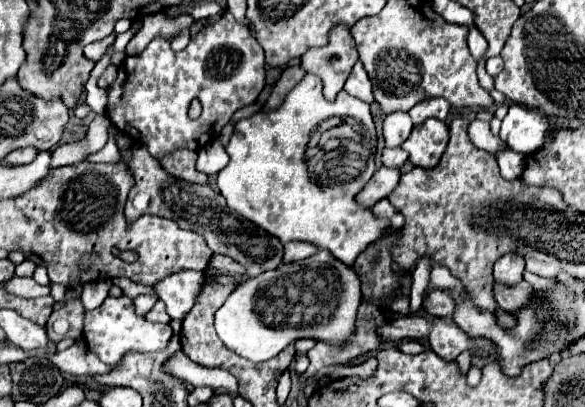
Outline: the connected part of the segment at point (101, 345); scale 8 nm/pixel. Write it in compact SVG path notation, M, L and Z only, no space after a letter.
M109 296L101 304L101 308L85 314L83 338L85 338L87 348L91 352L95 352L101 358L101 362L115 366L121 362L121 356L129 350L155 352L155 350L165 348L171 338L171 326L169 324L153 324L153 322L145 320L143 316L137 316L135 308L133 308L133 300L127 296L119 296L119 298Z

